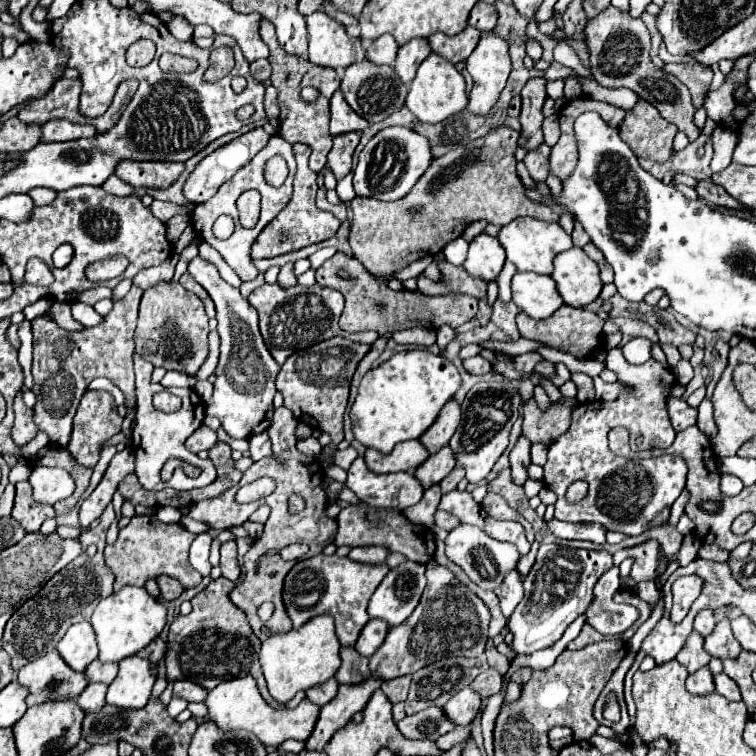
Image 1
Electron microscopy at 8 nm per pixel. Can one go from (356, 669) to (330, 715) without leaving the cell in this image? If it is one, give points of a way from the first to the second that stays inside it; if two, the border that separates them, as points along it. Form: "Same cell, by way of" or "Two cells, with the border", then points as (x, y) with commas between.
Two cells, with the border (339, 685), (358, 686), (360, 683), (367, 681), (371, 676)

